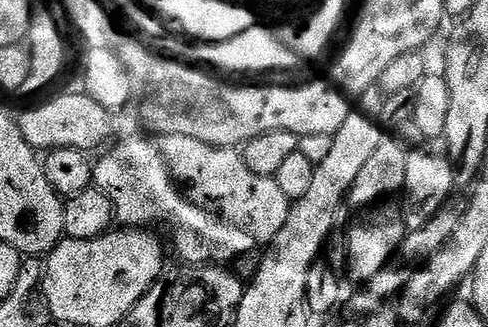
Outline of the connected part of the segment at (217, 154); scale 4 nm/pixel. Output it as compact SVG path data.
M178 133L148 136L148 139L124 138L108 146L102 152L104 155L94 160L94 190L103 193L111 202L116 224L127 229L155 229L158 223L164 223L171 230L171 243L176 253L187 265L227 265L242 255L259 253L271 246L277 233L281 233L281 225L285 225L292 205L275 178L253 173L234 147L211 147L192 135Z

